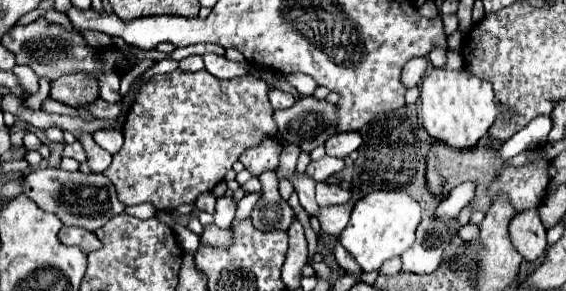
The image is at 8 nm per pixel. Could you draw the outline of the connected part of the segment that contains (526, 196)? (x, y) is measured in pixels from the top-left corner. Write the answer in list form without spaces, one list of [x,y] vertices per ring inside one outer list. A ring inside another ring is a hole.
[[[435,143],[429,149],[429,159],[427,159],[427,183],[429,183],[429,191],[433,193],[449,193],[455,185],[463,183],[463,181],[475,181],[477,183],[477,195],[475,195],[475,203],[473,203],[473,211],[481,209],[481,211],[489,211],[491,207],[491,199],[497,193],[507,193],[511,203],[515,205],[517,213],[527,211],[527,209],[535,209],[543,203],[545,193],[547,193],[547,183],[549,183],[549,175],[547,175],[547,167],[549,161],[543,161],[537,153],[537,149],[529,149],[527,153],[531,153],[535,157],[533,163],[525,165],[525,167],[503,167],[503,161],[497,155],[497,149],[479,149],[475,147],[471,149],[451,149],[443,143]]]

